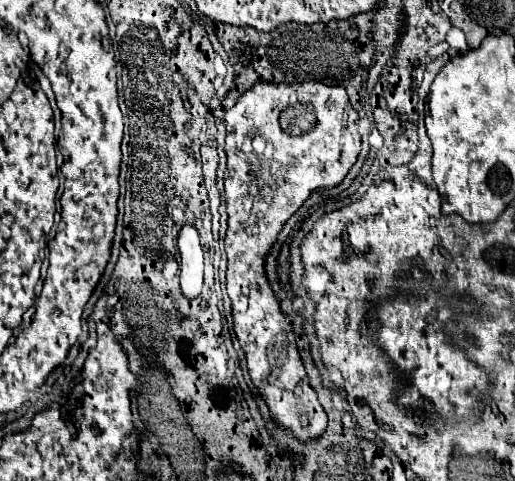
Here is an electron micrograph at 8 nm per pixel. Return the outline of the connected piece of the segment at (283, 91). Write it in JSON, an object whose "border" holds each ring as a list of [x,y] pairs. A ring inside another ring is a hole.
{"border":[[[256,82],[226,110],[224,124],[228,156],[224,172],[228,208],[226,288],[232,300],[234,332],[246,352],[250,378],[266,398],[272,418],[304,442],[322,436],[328,420],[300,360],[292,320],[280,310],[280,300],[268,284],[264,264],[286,220],[304,200],[316,188],[340,184],[354,166],[360,154],[358,112],[352,108],[344,86]],[[282,114],[286,116],[284,124],[280,124]],[[256,164],[262,164],[262,170],[256,182],[250,184],[248,172]]]}

